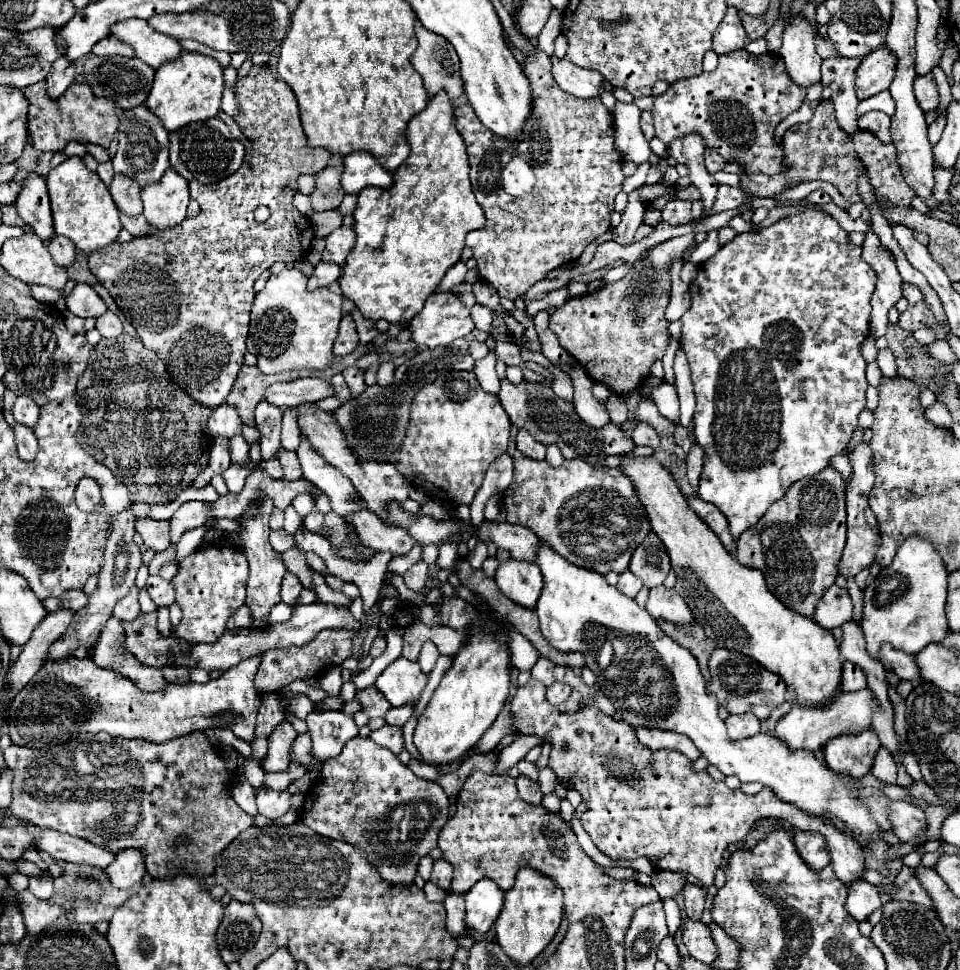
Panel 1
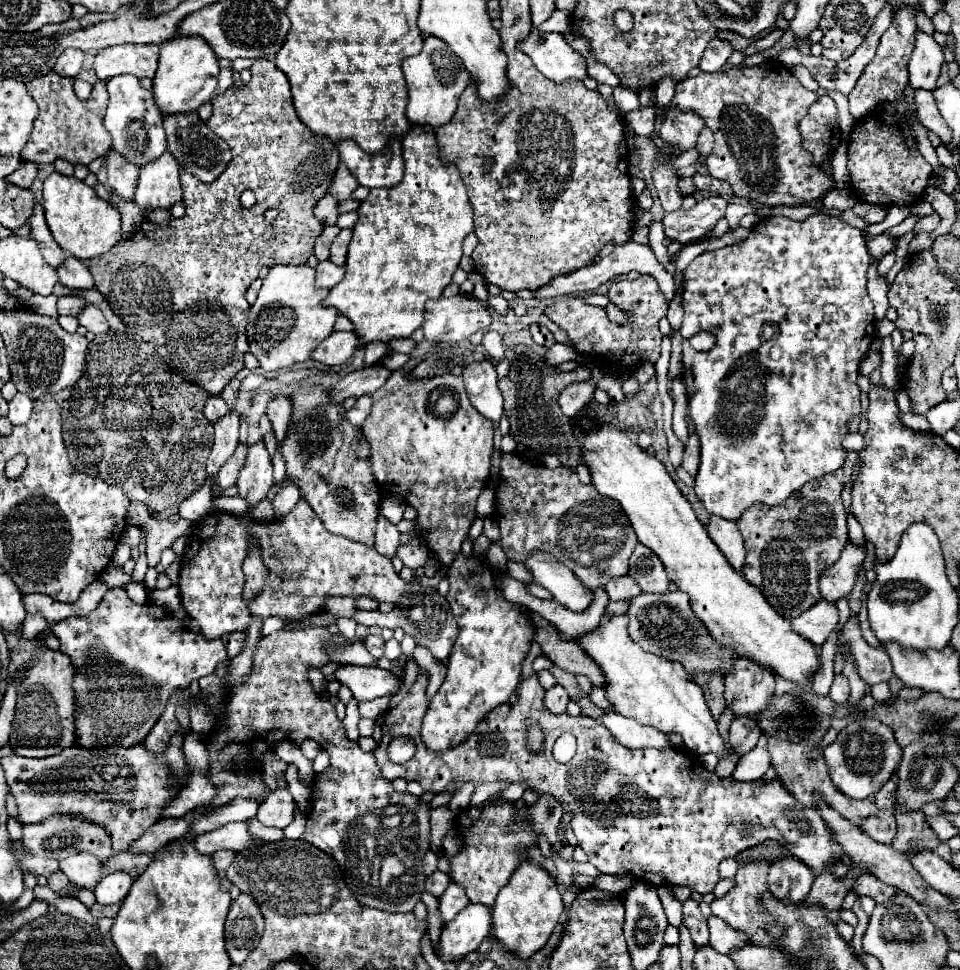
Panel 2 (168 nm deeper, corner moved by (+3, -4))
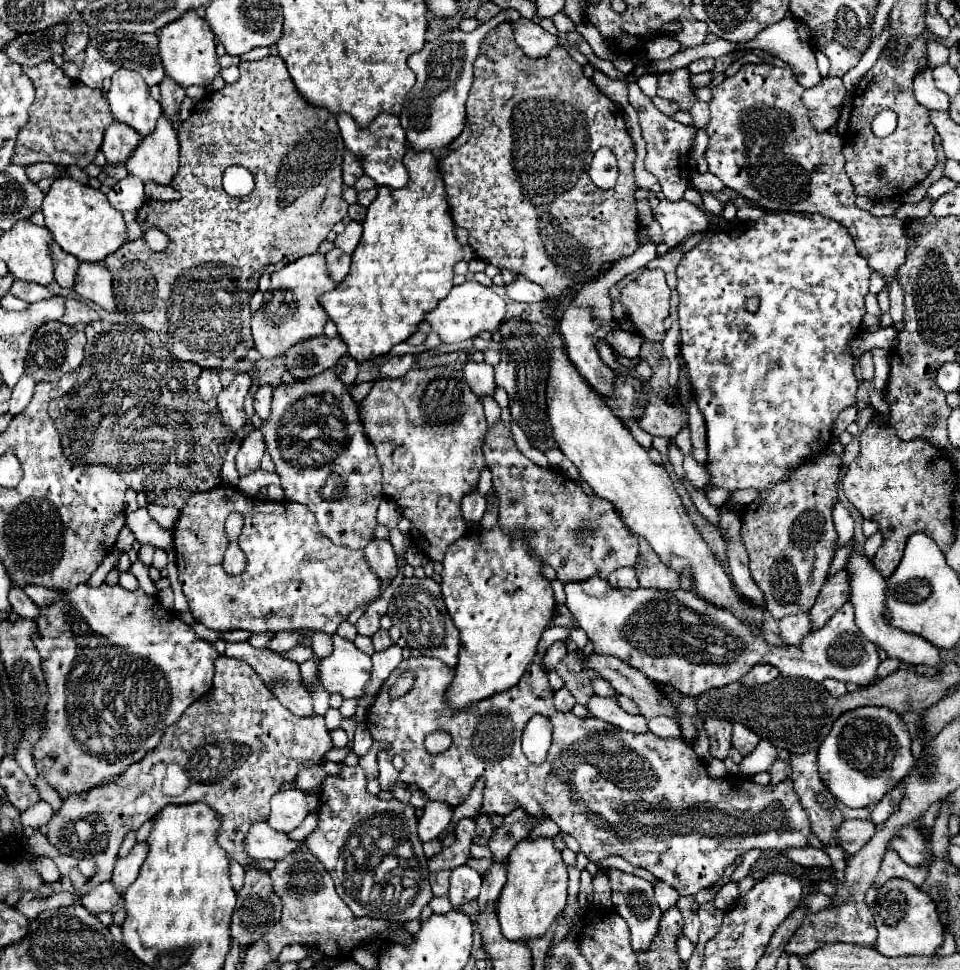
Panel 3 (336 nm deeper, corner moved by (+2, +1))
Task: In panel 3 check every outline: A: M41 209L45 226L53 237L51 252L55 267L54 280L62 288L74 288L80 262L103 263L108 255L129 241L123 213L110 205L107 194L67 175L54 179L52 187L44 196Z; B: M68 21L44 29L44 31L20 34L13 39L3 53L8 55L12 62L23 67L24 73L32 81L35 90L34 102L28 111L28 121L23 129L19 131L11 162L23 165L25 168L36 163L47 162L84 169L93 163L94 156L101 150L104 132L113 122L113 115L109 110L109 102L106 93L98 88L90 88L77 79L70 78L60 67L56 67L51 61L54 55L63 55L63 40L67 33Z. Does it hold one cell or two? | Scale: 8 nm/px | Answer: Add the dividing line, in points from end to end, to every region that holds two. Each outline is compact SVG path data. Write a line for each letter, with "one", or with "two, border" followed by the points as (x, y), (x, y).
A: two, border (53, 242), (64, 251), (73, 254), (80, 261)
B: two, border (50, 60), (36, 64), (23, 67)

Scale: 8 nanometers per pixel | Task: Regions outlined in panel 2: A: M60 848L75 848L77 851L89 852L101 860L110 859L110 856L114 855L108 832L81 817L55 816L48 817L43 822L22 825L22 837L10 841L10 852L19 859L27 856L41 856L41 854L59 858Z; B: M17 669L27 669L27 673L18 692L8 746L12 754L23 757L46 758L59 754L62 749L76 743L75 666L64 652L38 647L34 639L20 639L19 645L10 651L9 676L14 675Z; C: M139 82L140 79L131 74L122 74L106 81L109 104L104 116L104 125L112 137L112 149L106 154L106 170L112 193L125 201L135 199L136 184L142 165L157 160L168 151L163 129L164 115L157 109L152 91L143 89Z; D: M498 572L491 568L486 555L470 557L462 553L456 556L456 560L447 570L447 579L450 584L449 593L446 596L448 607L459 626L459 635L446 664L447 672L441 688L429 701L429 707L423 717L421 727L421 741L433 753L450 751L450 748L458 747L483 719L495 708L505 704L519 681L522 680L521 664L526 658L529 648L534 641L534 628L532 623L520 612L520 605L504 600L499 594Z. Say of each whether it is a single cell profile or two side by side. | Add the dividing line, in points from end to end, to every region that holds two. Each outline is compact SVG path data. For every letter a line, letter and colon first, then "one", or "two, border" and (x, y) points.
A: one
B: one
C: two, border (112, 149), (130, 160), (139, 169)
D: one

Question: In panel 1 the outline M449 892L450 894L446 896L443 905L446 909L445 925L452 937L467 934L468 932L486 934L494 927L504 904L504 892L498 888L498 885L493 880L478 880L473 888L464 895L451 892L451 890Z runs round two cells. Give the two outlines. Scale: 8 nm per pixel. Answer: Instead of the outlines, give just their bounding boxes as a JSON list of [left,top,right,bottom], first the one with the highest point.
[[465,880,504,934],[443,892,466,937]]

